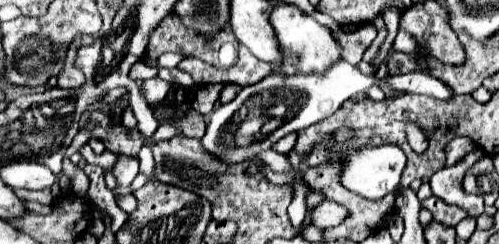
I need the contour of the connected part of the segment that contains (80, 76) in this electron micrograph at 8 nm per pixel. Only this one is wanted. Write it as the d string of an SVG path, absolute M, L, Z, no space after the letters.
M77 35L71 42L63 58L64 72L58 76L58 86L60 88L77 89L84 85L85 76L78 66L74 66L74 56L76 56L77 49L82 44L94 43L95 40L96 36Z

